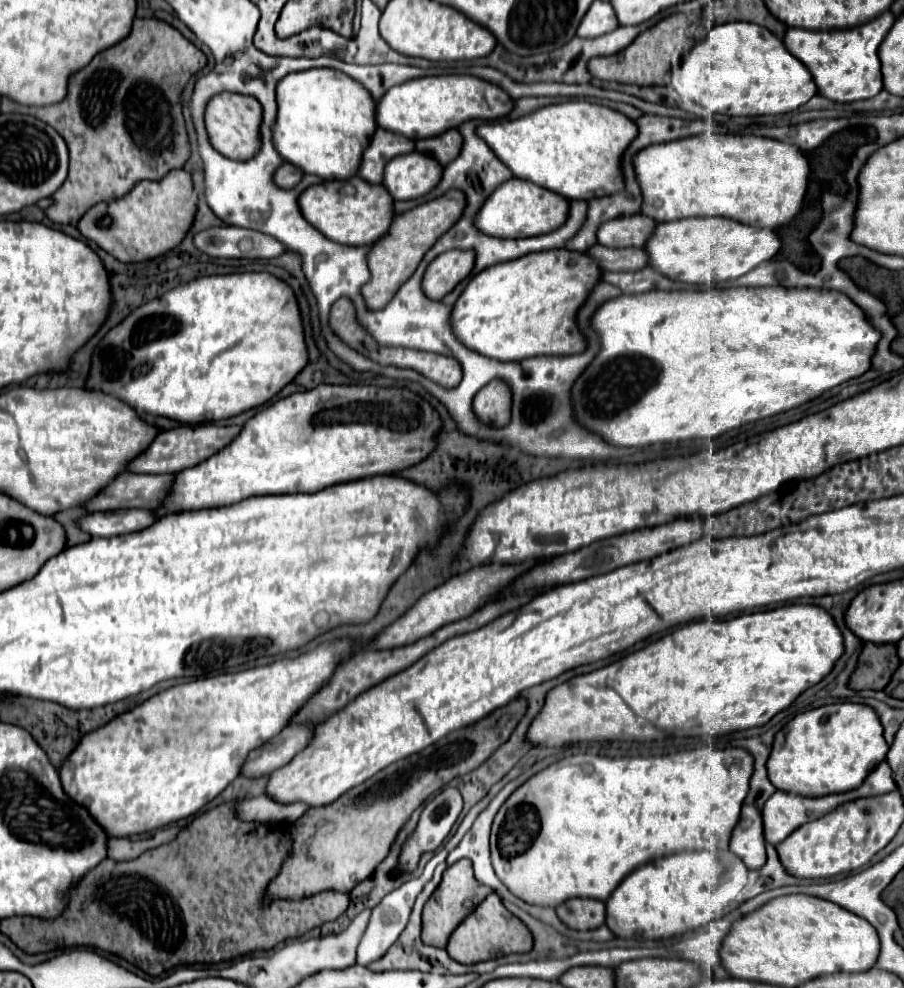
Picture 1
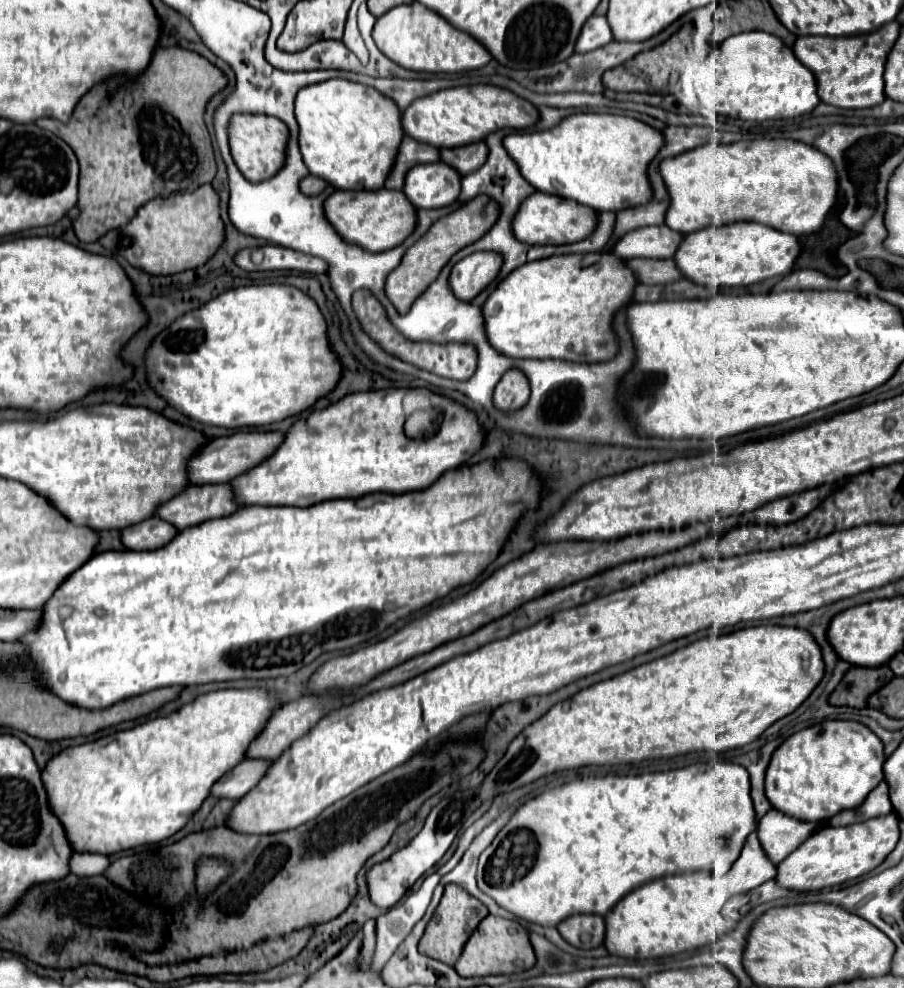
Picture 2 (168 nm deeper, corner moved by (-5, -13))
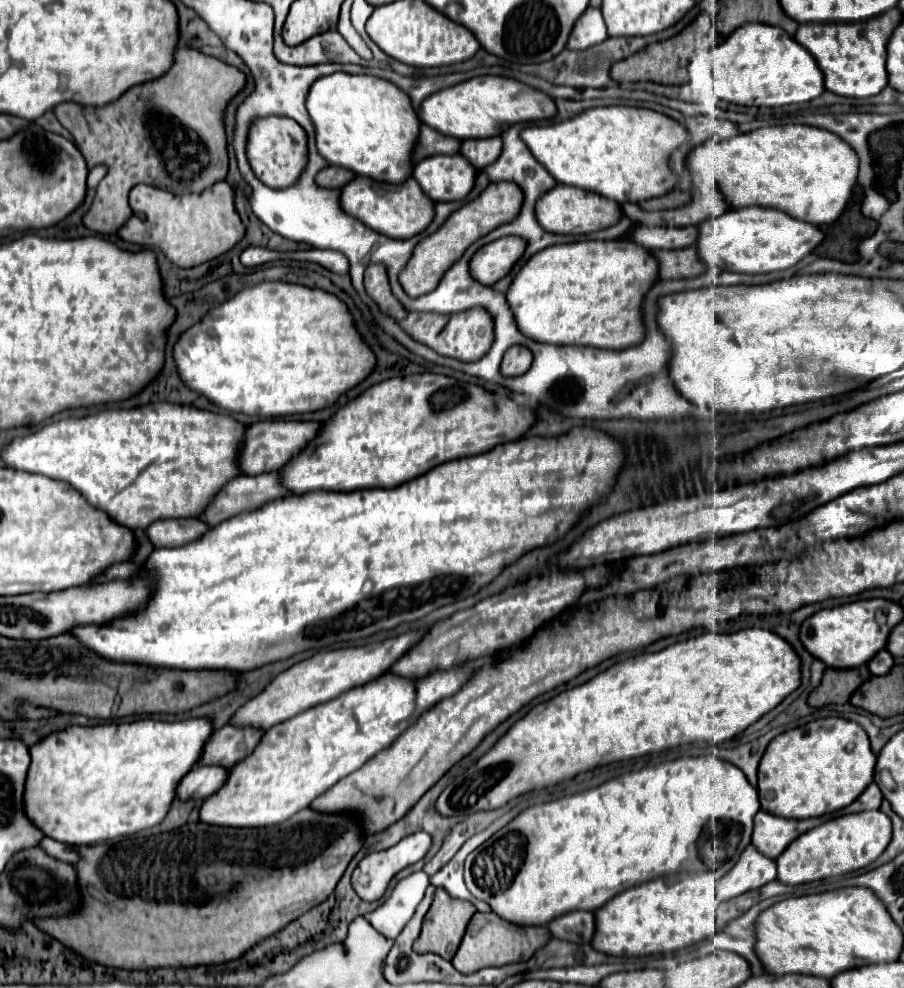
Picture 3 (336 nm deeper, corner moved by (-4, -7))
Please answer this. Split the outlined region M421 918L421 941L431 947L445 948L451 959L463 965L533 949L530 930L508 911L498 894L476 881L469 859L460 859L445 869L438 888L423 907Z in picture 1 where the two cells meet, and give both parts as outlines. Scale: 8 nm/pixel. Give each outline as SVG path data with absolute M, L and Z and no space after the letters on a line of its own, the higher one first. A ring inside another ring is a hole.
M460 859L457 863L449 865L442 874L438 888L423 907L421 941L431 947L445 948L458 925L474 911L475 907L480 906L490 893L493 893L490 887L476 881L473 865L469 859Z
M496 893L487 895L480 906L475 907L474 911L458 925L445 947L451 959L463 965L478 964L514 953L528 953L532 949L533 938L530 930L508 911Z

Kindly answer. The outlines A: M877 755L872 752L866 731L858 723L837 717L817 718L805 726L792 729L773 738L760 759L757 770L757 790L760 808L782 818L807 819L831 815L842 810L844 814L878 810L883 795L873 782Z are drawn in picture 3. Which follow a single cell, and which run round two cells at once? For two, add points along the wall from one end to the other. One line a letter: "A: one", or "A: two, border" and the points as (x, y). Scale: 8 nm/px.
A: two, border (872, 780), (858, 795), (844, 808)

